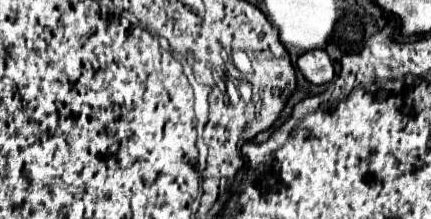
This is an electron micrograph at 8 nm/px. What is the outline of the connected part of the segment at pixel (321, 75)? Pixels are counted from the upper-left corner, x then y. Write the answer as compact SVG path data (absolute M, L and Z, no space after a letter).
M314 49L314 51L300 55L296 61L296 67L302 71L306 81L310 81L312 85L330 83L334 77L334 65L328 53L322 49Z

